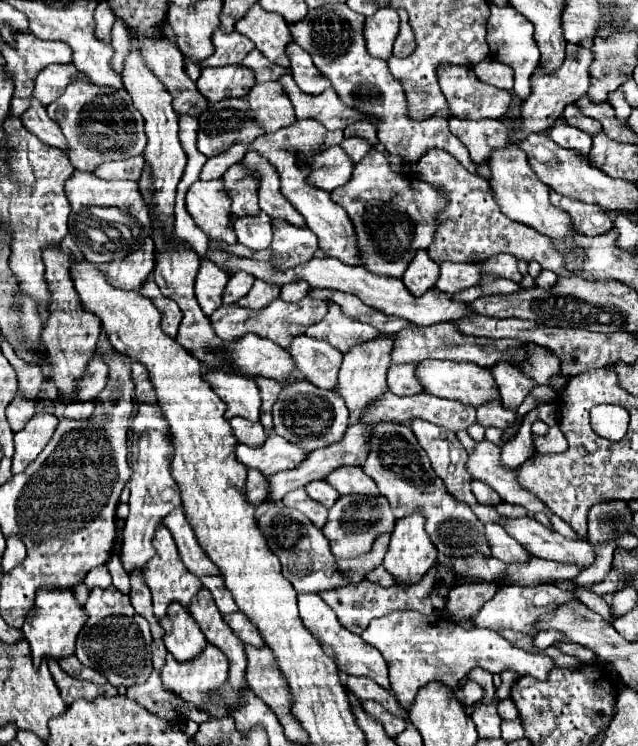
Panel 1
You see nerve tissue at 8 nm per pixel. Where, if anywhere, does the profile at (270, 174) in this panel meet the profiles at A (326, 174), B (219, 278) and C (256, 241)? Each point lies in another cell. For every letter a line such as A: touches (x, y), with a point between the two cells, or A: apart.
A: apart
B: apart
C: touches (266, 213)

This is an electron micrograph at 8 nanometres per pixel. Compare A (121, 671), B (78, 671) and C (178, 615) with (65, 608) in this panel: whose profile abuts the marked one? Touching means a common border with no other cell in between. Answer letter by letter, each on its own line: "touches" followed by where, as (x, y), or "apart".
A: touches (81, 628)
B: touches (66, 657)
C: apart

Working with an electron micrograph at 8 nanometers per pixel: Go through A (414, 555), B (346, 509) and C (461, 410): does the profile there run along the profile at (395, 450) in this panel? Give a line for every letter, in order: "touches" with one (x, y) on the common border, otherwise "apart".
A: touches (424, 529)
B: touches (392, 512)
C: touches (391, 421)

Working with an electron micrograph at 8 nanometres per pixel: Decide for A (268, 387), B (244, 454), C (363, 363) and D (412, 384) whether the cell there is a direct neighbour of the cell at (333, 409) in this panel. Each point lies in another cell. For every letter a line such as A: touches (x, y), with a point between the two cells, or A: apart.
A: touches (271, 415)
B: touches (290, 441)
C: touches (347, 408)
D: apart

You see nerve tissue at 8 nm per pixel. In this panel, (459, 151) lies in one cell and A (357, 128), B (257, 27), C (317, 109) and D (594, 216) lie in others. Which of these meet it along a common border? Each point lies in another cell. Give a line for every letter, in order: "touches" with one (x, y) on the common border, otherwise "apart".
A: touches (376, 130)
B: touches (290, 32)
C: touches (352, 106)
D: apart

